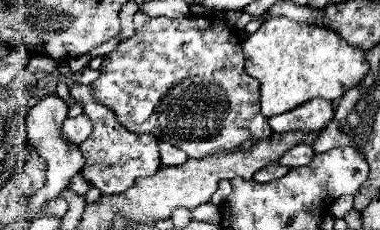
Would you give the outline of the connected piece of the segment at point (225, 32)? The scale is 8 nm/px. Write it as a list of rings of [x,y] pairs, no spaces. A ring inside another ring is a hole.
[[[184,16],[170,20],[152,18],[146,26],[114,52],[102,64],[102,76],[92,82],[94,96],[108,106],[120,124],[136,134],[156,134],[156,138],[178,146],[188,158],[204,158],[216,152],[248,150],[256,140],[270,138],[272,130],[260,112],[260,84],[246,74],[242,40],[234,26],[218,16]]]

